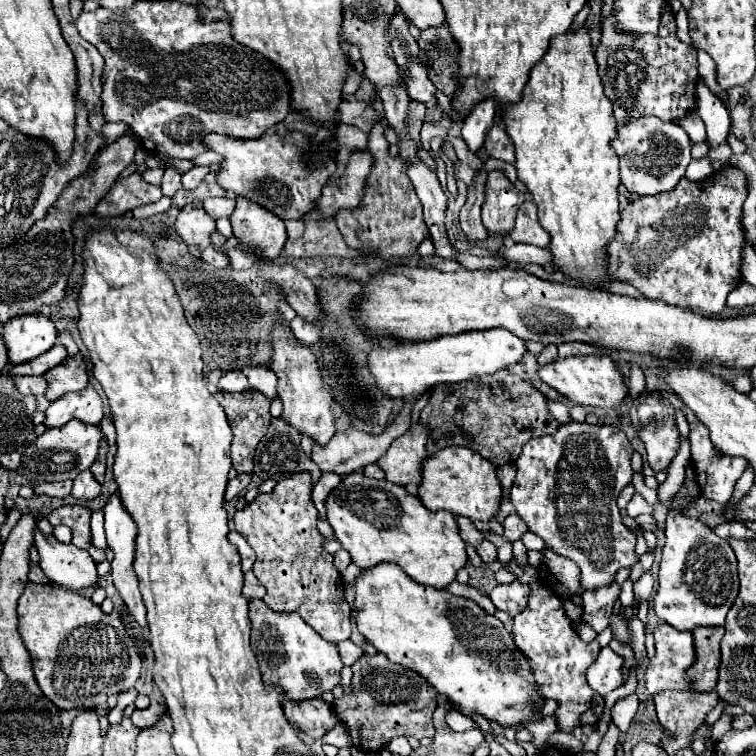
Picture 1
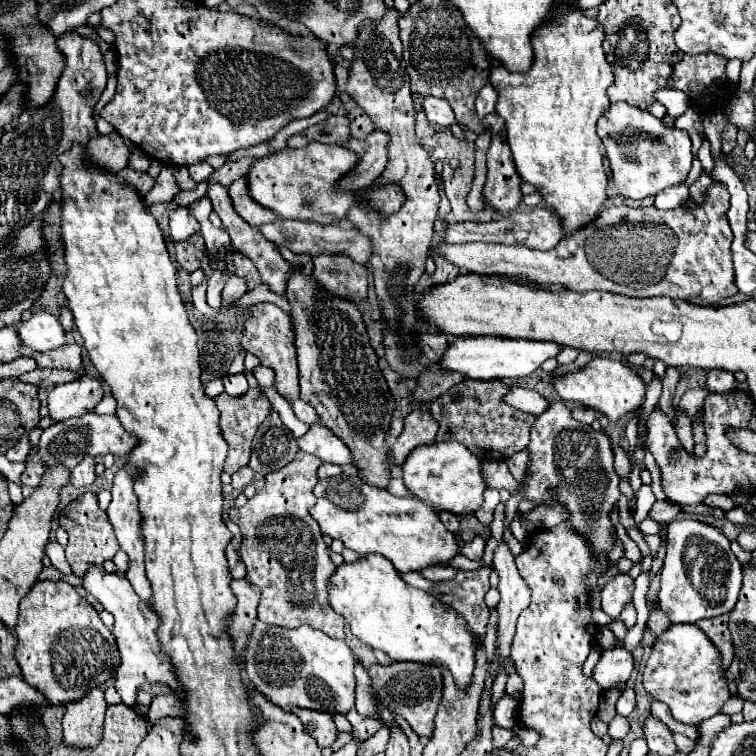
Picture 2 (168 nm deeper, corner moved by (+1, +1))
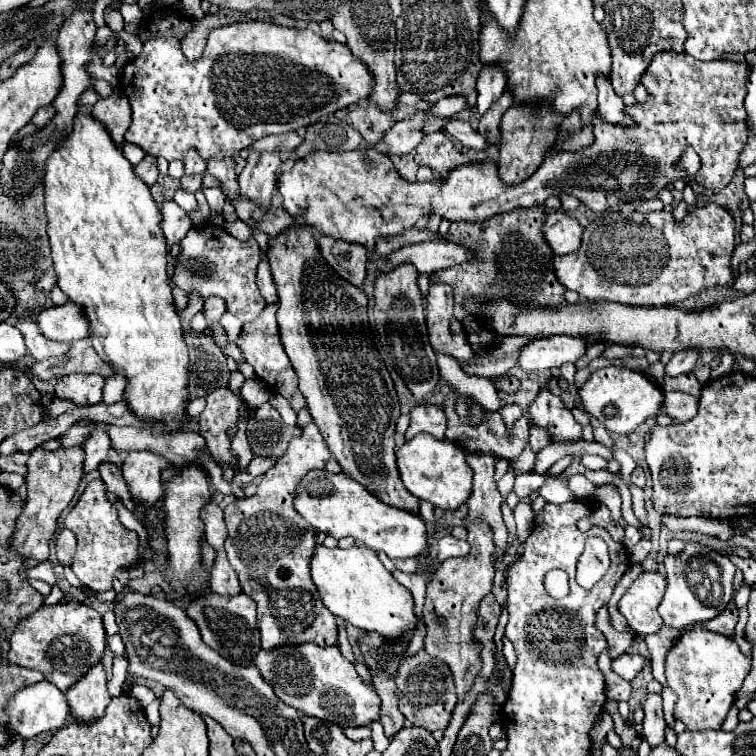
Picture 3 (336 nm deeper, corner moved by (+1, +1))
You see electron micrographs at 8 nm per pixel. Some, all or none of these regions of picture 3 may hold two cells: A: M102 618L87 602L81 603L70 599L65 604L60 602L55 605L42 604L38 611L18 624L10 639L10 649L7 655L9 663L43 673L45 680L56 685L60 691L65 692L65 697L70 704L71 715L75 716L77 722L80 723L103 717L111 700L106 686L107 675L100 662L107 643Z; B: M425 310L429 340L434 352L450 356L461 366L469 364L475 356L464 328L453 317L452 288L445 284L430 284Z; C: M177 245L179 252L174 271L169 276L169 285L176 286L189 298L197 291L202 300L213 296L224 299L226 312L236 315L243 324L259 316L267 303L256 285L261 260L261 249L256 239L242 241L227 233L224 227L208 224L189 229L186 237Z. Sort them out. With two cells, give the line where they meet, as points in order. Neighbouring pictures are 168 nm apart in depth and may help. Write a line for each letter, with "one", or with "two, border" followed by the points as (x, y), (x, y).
A: two, border (100, 663), (94, 664), (64, 691)
B: one
C: one

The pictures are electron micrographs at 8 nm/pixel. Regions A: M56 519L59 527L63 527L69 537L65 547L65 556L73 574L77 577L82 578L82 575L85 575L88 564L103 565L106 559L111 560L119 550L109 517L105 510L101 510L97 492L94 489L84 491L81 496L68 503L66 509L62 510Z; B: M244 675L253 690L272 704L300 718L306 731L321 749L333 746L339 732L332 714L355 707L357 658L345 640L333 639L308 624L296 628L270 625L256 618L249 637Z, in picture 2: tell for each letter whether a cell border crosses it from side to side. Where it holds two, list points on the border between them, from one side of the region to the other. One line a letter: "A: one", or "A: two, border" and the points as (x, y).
A: one
B: two, border (290, 711), (294, 706), (300, 706), (324, 710), (331, 714)

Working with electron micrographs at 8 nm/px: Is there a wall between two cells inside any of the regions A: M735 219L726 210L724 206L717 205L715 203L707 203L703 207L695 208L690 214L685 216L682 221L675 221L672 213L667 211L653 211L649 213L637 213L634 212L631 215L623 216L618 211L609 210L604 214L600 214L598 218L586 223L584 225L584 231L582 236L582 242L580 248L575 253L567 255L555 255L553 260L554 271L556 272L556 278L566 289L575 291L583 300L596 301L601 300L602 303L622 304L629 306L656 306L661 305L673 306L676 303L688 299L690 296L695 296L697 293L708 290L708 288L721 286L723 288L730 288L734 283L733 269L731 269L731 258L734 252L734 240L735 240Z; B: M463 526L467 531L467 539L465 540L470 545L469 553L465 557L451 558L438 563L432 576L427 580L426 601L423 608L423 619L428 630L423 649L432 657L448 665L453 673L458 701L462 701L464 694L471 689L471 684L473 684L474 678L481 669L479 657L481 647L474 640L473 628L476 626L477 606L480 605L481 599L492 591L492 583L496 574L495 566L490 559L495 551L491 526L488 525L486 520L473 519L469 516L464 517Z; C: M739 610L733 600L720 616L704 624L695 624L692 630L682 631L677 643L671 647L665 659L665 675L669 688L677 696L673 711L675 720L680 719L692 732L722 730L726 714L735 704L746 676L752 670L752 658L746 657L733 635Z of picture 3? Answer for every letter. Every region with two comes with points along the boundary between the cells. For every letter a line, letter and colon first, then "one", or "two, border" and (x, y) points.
A: one
B: one
C: two, border (702, 625), (709, 630), (732, 638)

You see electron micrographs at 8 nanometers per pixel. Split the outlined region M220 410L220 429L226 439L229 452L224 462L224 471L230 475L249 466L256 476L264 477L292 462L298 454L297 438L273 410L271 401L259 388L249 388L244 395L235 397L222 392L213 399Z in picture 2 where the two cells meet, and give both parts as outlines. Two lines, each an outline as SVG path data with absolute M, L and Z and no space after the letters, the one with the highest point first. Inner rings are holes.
M249 388L244 395L238 397L228 395L228 392L222 392L213 400L220 410L220 429L222 429L222 436L229 446L229 452L224 462L224 471L232 475L239 469L248 466L253 449L253 439L260 424L272 413L273 407L267 395L262 393L259 388Z
M275 410L260 424L252 447L248 466L258 477L282 469L296 458L299 450L297 438Z

